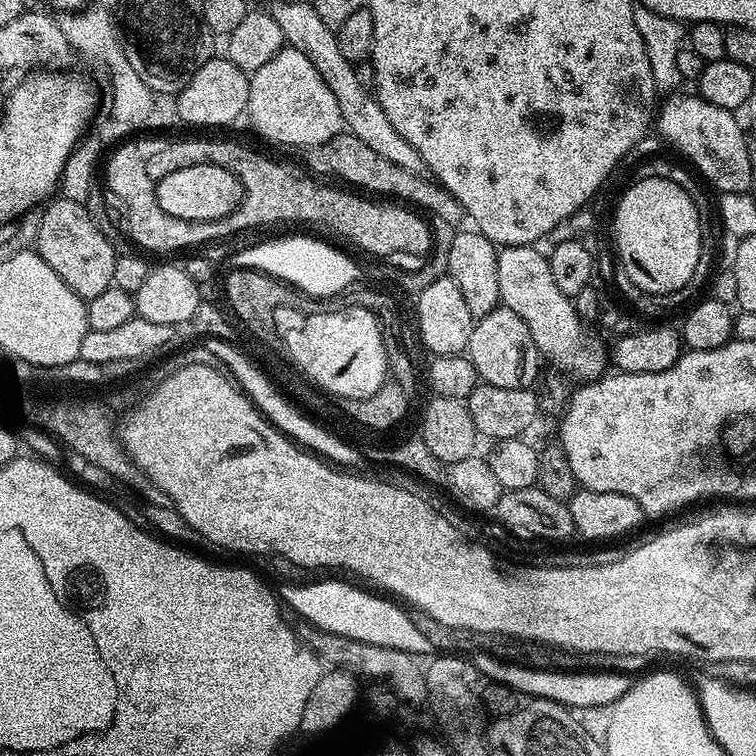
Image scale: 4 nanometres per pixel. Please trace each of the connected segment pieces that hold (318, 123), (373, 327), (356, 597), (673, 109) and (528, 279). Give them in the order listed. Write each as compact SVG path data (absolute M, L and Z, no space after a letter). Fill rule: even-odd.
M286 46L266 66L251 73L248 85L247 119L252 119L256 132L276 144L293 144L296 150L330 142L344 128L342 110L334 99L334 90L322 82L310 58L302 50Z
M346 306L337 312L312 312L306 316L302 330L287 337L286 345L295 367L336 398L370 398L388 377L384 334L370 309Z
M341 579L330 582L314 583L308 587L297 584L284 584L279 588L281 601L298 614L305 623L310 623L324 632L342 634L355 641L370 642L371 645L388 646L415 656L429 655L435 651L433 644L420 630L401 605L386 602L368 592L363 587L348 586Z
M681 94L669 95L667 97L667 99L665 99L665 100L668 100L668 99L669 100L666 101L664 105L662 105L663 103L661 103L659 105L658 120L659 120L659 116L660 116L660 132L661 132L661 134L664 135L665 138L668 139L669 142L672 143L673 146L676 147L677 150L680 151L681 154L684 155L686 159L689 160L689 161L687 161L687 163L689 165L691 165L691 167L693 169L695 169L695 171L697 173L699 173L699 175L701 177L703 177L704 180L705 180L705 178L708 179L709 182L712 183L713 186L717 188L717 190L718 190L717 193L720 193L720 194L723 194L725 192L747 193L748 187L750 186L750 161L749 161L749 155L746 154L747 135L746 135L745 130L743 131L742 129L740 129L739 122L735 120L737 117L735 115L733 115L733 113L727 112L726 109L723 108L722 106L714 106L710 102L706 102L698 94L692 94L692 96L680 96L680 95Z
M533 245L522 247L501 247L498 256L498 288L501 305L518 314L524 321L534 344L543 359L548 359L557 371L572 377L577 381L587 382L605 375L604 360L606 364L606 348L603 348L594 337L588 333L589 325L580 319L575 303L569 296L562 294L555 285L554 274L550 271L550 264L547 257Z

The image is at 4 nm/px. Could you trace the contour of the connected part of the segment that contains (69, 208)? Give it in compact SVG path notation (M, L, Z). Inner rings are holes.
M56 198L43 211L39 213L40 225L34 251L44 259L46 266L50 266L50 270L54 270L54 274L58 274L58 278L62 278L62 282L66 282L66 286L70 286L70 290L85 302L98 298L102 290L113 287L117 256L110 242L91 220L85 205Z

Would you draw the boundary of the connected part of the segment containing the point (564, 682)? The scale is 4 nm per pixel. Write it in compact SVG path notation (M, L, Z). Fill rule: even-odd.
M477 653L473 657L473 664L480 674L489 681L501 683L512 691L530 698L553 700L567 708L576 707L611 707L627 690L632 688L633 681L629 675L616 672L561 672L538 671L523 668L520 665L504 664L494 659L488 653Z

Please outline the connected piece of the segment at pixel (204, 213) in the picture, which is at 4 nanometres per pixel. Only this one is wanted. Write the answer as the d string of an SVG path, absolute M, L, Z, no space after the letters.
M213 164L186 166L156 180L158 206L174 218L183 220L222 220L230 215L242 202L244 187L230 170Z

